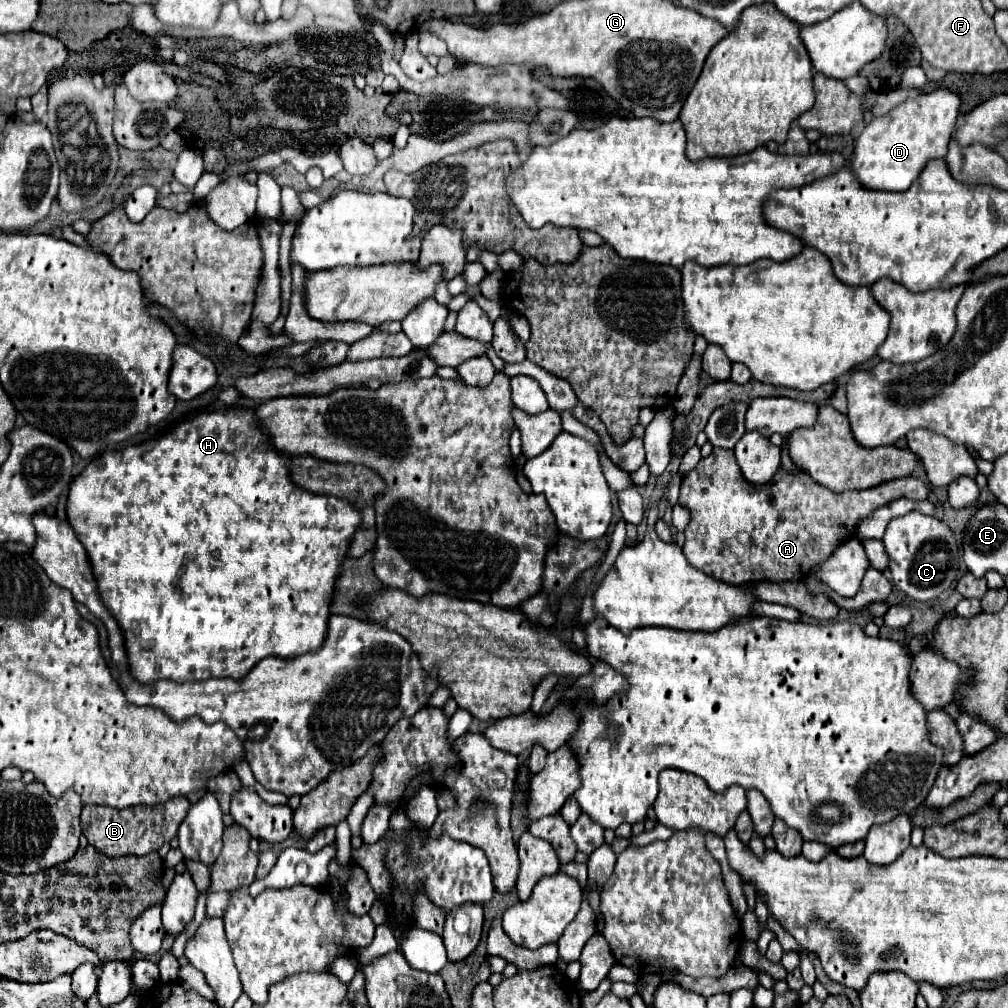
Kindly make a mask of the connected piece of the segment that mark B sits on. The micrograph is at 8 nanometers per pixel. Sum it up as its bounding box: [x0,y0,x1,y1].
[82,797,190,857]

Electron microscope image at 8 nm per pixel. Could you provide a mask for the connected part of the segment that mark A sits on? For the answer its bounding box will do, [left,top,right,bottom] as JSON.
[678,447,930,585]

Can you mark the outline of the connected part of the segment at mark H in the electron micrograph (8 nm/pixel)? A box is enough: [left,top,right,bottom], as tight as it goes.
[66,409,360,683]

